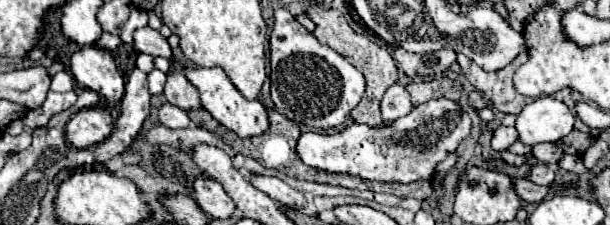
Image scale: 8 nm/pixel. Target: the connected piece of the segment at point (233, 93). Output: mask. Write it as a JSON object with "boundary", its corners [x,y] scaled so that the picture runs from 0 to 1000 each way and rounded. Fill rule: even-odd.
{"boundary":[[[348,298],[348,307],[302,307],[305,351],[328,404],[328,440],[334,484],[354,529],[361,538],[367,564],[374,564],[377,582],[384,582],[393,609],[416,609],[416,600],[430,600],[439,582],[443,538],[439,538],[439,493],[426,449],[407,449],[393,422],[393,404],[380,378],[380,360],[370,342],[370,324],[361,298]]]}

